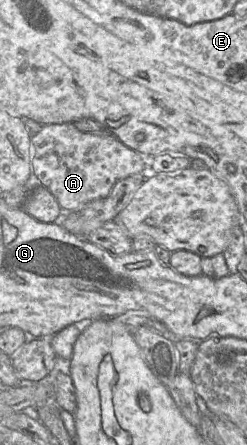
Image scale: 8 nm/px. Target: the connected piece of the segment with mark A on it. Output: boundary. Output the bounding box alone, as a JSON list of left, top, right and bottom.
[31,123,144,212]

